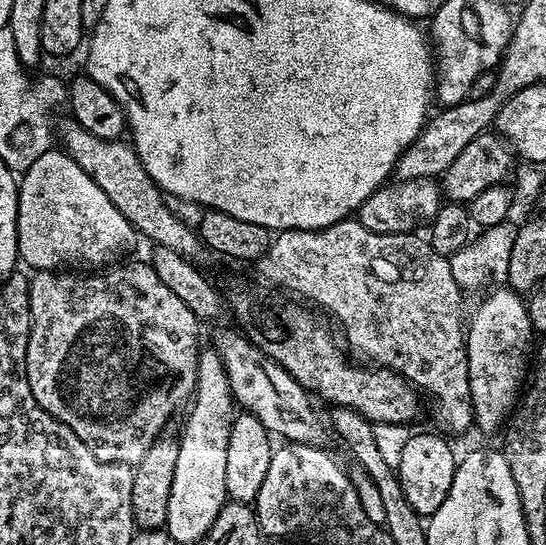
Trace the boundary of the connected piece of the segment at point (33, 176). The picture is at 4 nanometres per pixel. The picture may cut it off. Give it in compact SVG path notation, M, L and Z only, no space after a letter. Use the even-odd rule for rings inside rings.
M42 151L39 159L35 159L35 163L31 163L31 167L24 170L23 176L19 181L17 191L17 255L22 262L25 261L30 265L30 270L40 271L42 269L52 269L54 271L64 270L66 267L81 267L77 265L89 265L85 267L113 267L122 260L121 257L133 245L133 237L135 238L135 230L131 223L127 223L127 219L123 219L123 215L119 215L119 211L115 207L115 203L111 203L111 199L107 199L107 195L103 195L103 191L99 191L99 187L87 175L87 171L83 171L83 167L79 167L79 163L75 163L75 159L71 159L68 153L64 151L56 151L57 153L48 153Z

